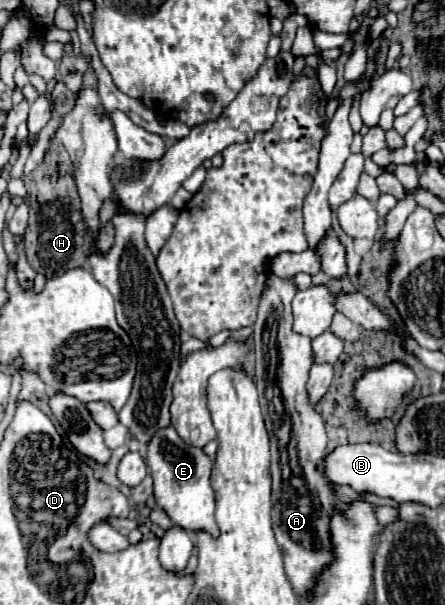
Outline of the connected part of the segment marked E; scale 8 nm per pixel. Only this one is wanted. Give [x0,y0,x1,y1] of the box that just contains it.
[146,426,218,536]

